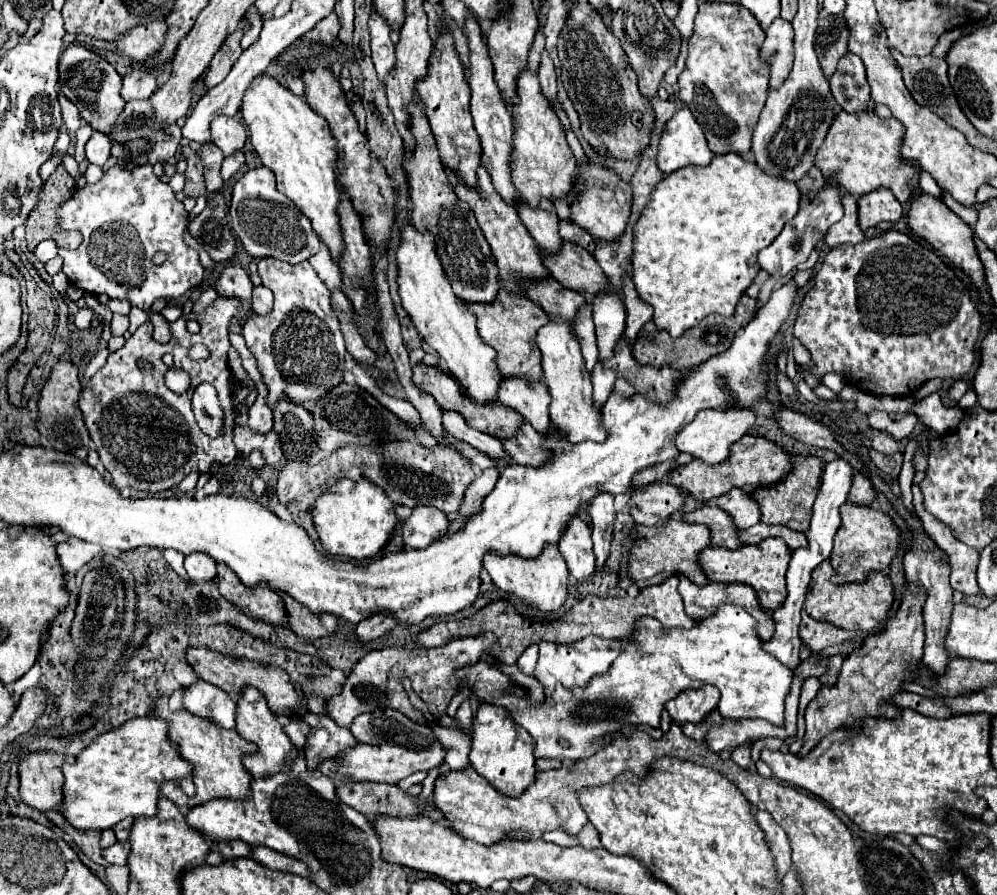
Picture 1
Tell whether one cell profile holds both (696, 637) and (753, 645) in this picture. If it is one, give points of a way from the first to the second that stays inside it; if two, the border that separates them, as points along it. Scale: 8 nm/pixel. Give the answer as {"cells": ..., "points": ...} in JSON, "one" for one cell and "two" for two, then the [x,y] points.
{"cells":"one","points":[[725,635]]}

